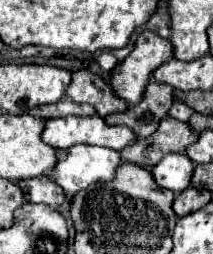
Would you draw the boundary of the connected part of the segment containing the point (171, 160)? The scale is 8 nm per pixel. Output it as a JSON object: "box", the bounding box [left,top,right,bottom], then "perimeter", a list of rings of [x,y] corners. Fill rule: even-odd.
{"box":[151,154,193,194],"perimeter":[[[169,154],[165,156],[151,172],[155,176],[155,182],[161,188],[173,190],[179,194],[181,190],[191,186],[191,176],[193,176],[193,160],[189,160],[187,154]]]}

